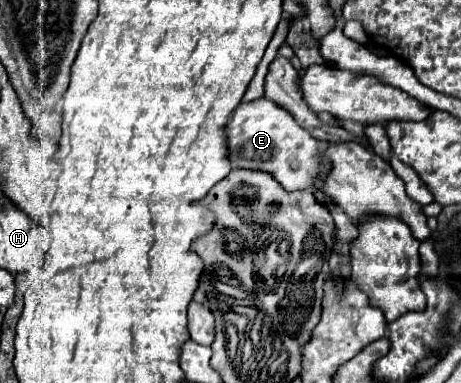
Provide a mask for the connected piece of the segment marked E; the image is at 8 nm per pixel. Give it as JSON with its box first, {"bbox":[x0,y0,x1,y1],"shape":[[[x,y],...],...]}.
{"bbox":[227,97,331,195],"shape":[[[265,97],[239,104],[227,123],[227,143],[235,167],[271,173],[285,191],[313,191],[317,195],[319,181],[331,169],[331,161],[323,155],[323,143],[303,129],[289,111]]]}

